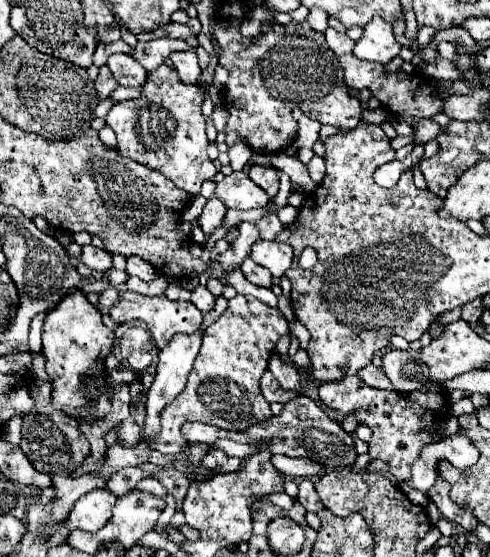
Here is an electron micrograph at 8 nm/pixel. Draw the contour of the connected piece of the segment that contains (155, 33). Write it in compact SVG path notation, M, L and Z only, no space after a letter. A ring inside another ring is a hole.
M169 22L169 24L165 24L165 26L157 28L157 30L151 30L149 34L139 34L137 38L143 40L143 42L149 42L149 40L165 38L165 36L167 36L167 38L179 38L179 40L185 40L185 42L189 42L193 48L199 46L197 36L189 30L189 26L185 26L185 24L175 24L175 22Z

